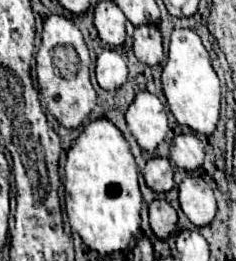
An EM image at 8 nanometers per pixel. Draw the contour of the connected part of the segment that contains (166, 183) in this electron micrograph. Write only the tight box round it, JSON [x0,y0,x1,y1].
[144,158,174,192]

